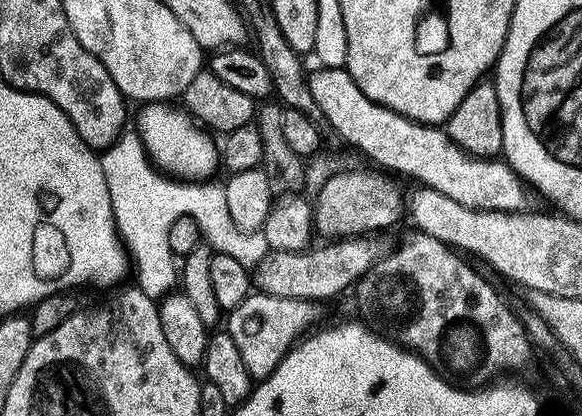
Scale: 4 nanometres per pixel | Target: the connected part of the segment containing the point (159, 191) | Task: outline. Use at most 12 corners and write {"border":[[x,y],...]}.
{"border":[[137,133],[101,167],[137,287],[179,285],[172,226],[257,269],[263,231],[234,222],[223,183],[159,173]]}

